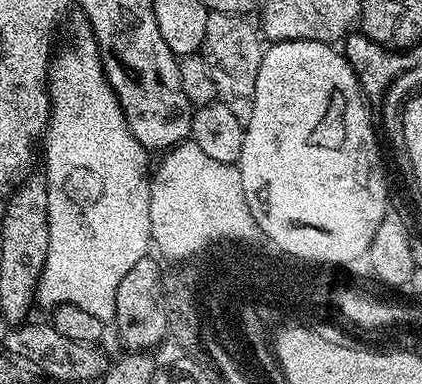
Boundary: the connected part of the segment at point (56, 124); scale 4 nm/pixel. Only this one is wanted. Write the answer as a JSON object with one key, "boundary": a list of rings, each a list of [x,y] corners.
{"boundary":[[[89,32],[78,34],[62,51],[59,49],[53,55],[48,75],[48,89],[50,91],[50,122],[46,126],[44,135],[44,150],[46,146],[46,191],[48,192],[48,260],[44,260],[44,272],[38,281],[37,305],[50,306],[75,306],[92,312],[103,324],[109,323],[116,312],[116,288],[120,288],[120,280],[136,264],[136,260],[147,257],[151,253],[150,217],[148,216],[148,204],[150,203],[150,179],[152,177],[152,162],[149,162],[148,151],[141,146],[132,136],[132,132],[126,123],[124,112],[118,103],[118,97],[106,79],[106,73],[102,67],[102,57],[98,51],[98,41]]]}

